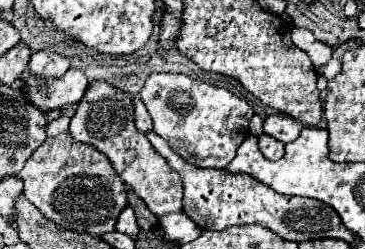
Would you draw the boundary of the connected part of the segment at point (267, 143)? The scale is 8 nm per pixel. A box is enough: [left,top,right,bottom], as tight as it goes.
[258,135,284,161]

